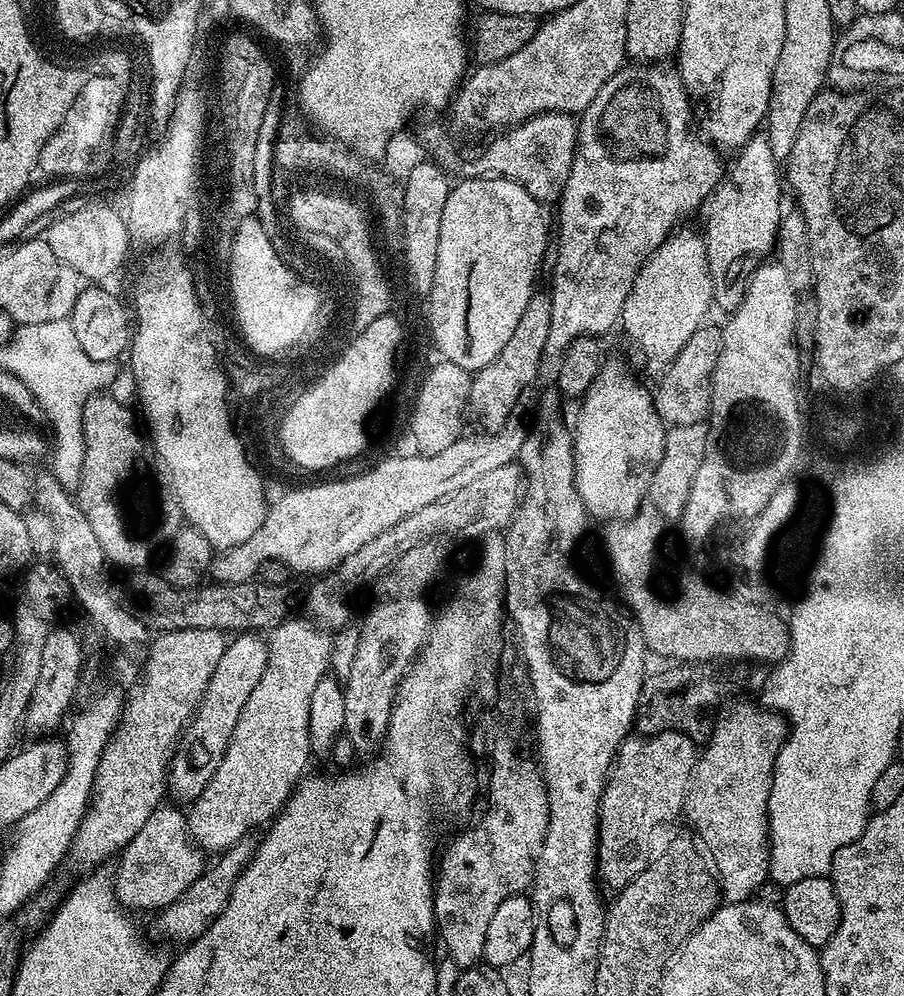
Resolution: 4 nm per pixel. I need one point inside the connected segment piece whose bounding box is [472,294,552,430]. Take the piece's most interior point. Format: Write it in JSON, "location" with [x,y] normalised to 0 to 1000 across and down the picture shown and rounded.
{"location":[549,390]}

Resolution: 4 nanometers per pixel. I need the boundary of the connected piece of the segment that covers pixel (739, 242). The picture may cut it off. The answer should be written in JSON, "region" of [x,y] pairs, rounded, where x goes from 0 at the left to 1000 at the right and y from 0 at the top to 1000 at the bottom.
{"region":[[[837,135],[817,150],[814,163],[804,170],[803,179],[793,185],[791,193],[783,198],[781,210],[783,218],[779,221],[777,236],[783,256],[783,277],[788,281],[788,300],[791,308],[811,311],[822,301],[827,279],[841,265],[855,256],[858,236],[863,230],[863,185],[865,189],[865,169],[856,163],[856,151],[852,151],[848,136]]]}

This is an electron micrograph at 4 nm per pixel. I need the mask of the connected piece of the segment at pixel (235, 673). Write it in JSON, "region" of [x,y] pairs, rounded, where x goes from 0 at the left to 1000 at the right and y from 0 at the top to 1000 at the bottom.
{"region":[[[270,633],[258,639],[261,640],[258,643],[256,640],[249,646],[246,661],[241,661],[241,669],[237,669],[232,689],[228,689],[217,716],[206,728],[208,751],[196,750],[188,760],[184,791],[195,803],[211,805],[219,801],[219,797],[223,797],[223,793],[228,793],[228,785],[237,781],[237,773],[241,773],[241,765],[246,765],[250,749],[254,749],[259,729],[263,729],[263,717],[268,717],[272,701],[277,701],[281,689],[285,689],[296,668],[296,649],[291,638]]]}

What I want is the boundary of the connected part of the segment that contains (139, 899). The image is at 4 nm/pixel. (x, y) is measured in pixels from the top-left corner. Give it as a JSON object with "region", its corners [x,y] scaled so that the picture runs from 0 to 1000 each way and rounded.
{"region":[[[185,809],[173,811],[170,817],[162,821],[162,829],[157,829],[157,833],[148,837],[146,844],[135,852],[127,864],[129,865],[128,884],[126,880],[128,904],[142,914],[147,914],[146,912],[178,914],[196,904],[206,894],[210,893],[211,888],[220,880],[225,879],[228,872],[226,862],[228,862],[227,856],[218,851],[217,844],[208,838],[208,824],[205,816],[198,815],[195,811],[185,811]]]}

